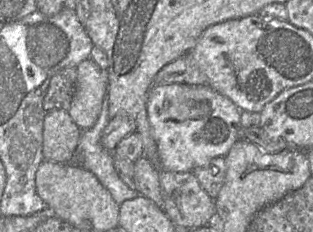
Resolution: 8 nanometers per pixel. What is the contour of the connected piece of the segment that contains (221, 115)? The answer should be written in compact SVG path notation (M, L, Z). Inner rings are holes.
M157 84L152 85L147 96L147 117L158 150L160 170L190 172L203 167L219 156L225 156L232 145L241 138L241 111L227 97L209 85Z

